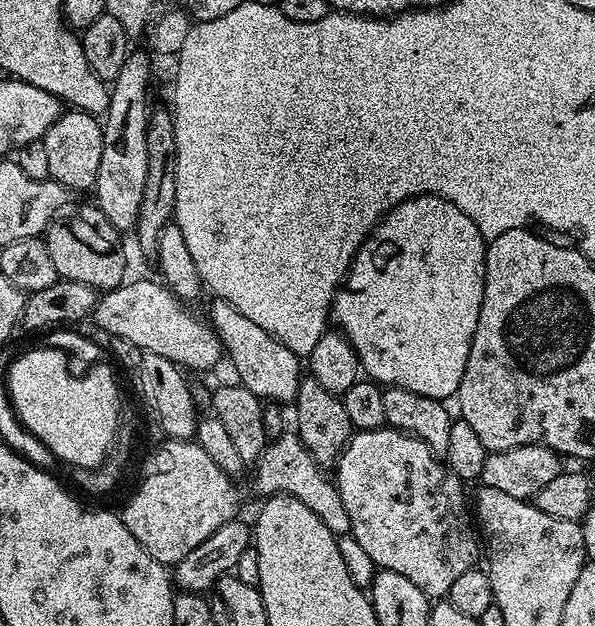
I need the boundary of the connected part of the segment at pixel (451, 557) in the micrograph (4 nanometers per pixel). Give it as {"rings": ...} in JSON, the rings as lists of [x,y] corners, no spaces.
{"rings":[[[388,425],[374,431],[357,431],[350,438],[347,446],[345,446],[340,459],[337,460],[335,464],[336,471],[337,479],[335,478],[335,486],[339,494],[341,494],[343,505],[347,509],[347,517],[351,517],[351,537],[367,552],[367,557],[371,557],[374,568],[394,571],[402,577],[407,577],[407,581],[419,585],[419,589],[423,589],[425,595],[445,597],[448,596],[451,584],[458,577],[462,576],[463,573],[474,570],[478,566],[477,547],[479,551],[479,535],[475,530],[474,520],[471,518],[470,504],[468,502],[465,504],[465,491],[461,488],[464,487],[462,480],[458,479],[423,441],[419,441],[414,435],[406,435],[404,431]]]}

